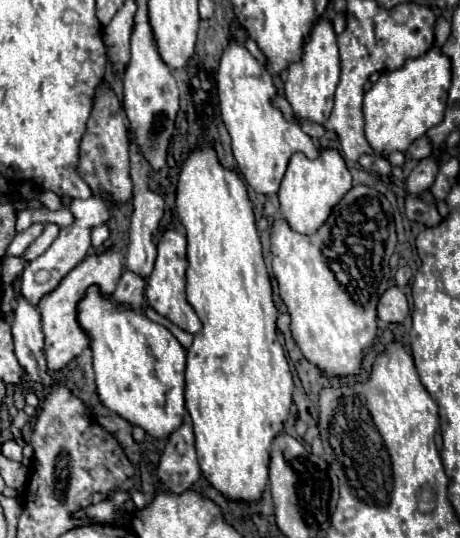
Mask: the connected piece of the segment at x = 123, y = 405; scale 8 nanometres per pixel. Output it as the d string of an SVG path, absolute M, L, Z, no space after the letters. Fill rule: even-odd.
M96 286L78 304L78 322L92 336L96 390L102 404L144 428L154 438L168 438L184 422L184 356L180 342L160 324L104 298Z

